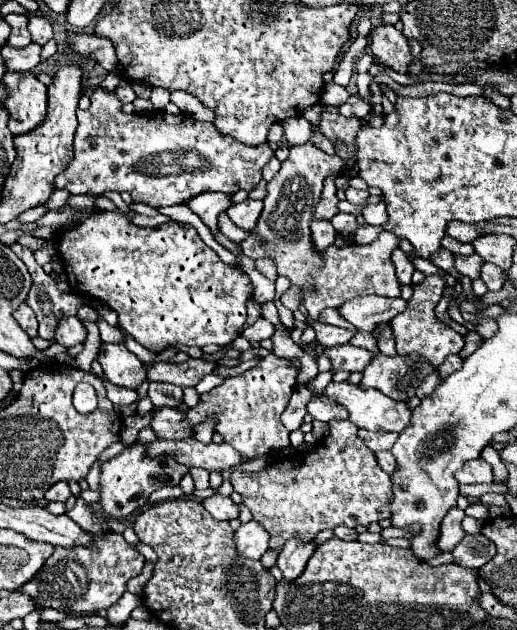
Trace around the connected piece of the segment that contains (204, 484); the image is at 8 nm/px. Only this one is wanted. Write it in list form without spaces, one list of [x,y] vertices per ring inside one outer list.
[[[191,468],[189,470],[193,480],[195,480],[195,488],[209,488],[209,472],[203,470],[203,468]]]

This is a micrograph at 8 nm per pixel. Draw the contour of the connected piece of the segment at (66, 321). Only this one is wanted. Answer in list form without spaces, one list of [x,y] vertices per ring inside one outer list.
[[[77,316],[63,318],[55,330],[55,340],[59,344],[63,344],[65,348],[71,348],[75,344],[83,344],[85,338],[87,338],[87,330]]]

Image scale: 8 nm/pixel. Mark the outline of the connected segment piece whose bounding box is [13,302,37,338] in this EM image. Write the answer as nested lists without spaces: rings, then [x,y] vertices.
[[[25,302],[13,312],[13,316],[15,316],[15,320],[23,326],[23,330],[25,330],[31,338],[37,336],[37,318],[35,318],[33,310],[31,310]]]

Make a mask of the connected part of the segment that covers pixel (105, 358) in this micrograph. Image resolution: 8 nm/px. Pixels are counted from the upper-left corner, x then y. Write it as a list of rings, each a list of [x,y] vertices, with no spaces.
[[[103,344],[97,360],[111,384],[137,390],[145,382],[143,362],[131,354],[123,344]]]

